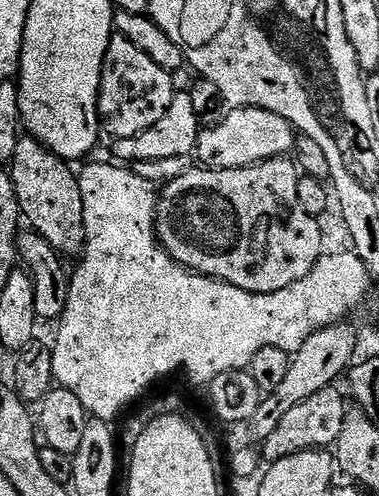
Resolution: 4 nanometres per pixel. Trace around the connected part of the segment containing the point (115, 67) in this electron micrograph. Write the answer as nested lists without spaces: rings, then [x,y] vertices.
[[[116,33],[110,38],[100,77],[98,121],[101,130],[105,134],[107,131],[111,140],[136,137],[136,133],[152,129],[152,125],[156,125],[156,121],[168,113],[168,105],[172,105],[174,97],[171,72],[160,69],[160,65],[136,49],[128,37]]]

